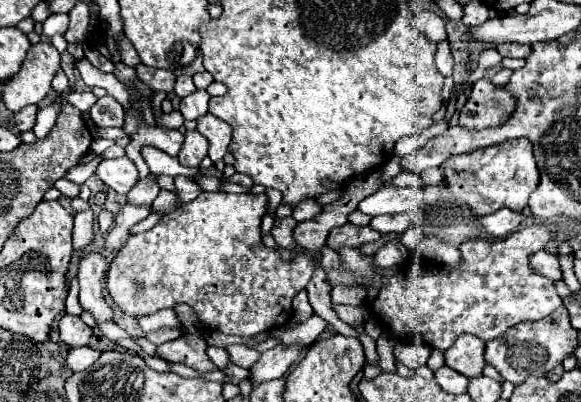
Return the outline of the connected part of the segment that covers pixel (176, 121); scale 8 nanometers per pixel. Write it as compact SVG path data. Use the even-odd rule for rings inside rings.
M171 112L171 114L163 114L161 116L161 120L159 118L155 118L157 120L157 124L163 124L163 126L167 126L167 128L179 128L184 124L184 118L181 116L181 112Z

